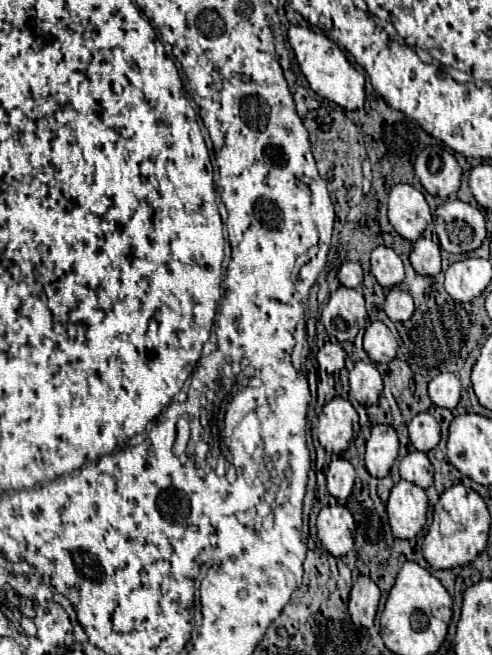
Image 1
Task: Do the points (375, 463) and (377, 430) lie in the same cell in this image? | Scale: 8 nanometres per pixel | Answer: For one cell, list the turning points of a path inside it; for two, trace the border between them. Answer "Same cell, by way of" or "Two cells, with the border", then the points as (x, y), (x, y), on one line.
Same cell, by way of (369, 452)

